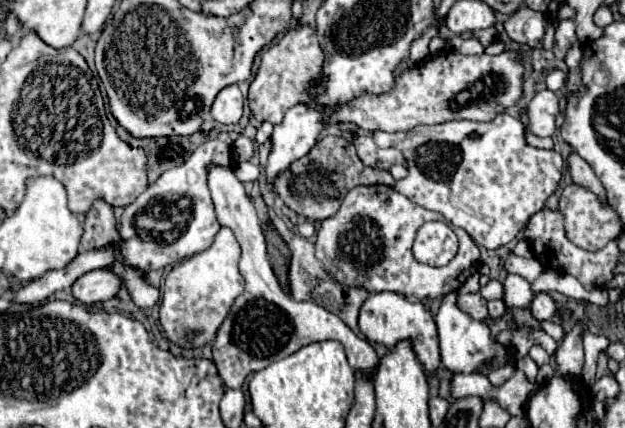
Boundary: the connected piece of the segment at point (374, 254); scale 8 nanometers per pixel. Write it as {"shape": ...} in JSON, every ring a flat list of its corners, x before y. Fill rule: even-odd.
{"shape":[[353,187,345,195,339,211,321,223,315,241,317,259,325,265,329,277,345,287,357,287,369,293,393,291,419,301,443,297,451,291,457,291,465,279,479,269,481,261,479,247,461,227,453,227,459,237,459,255,455,255,455,259,445,267,431,267,415,261,411,249,415,233,425,221,435,219,443,219,443,215,415,205,393,187]]}

